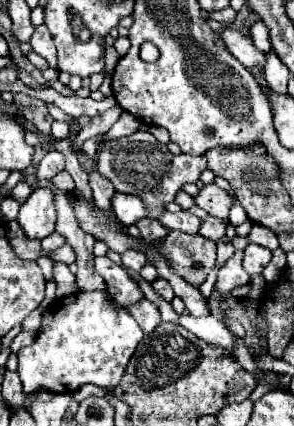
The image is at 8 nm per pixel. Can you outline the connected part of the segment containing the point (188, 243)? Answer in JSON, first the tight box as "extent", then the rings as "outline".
{"extent":[158,232,216,286],"outline":[[[170,232],[158,250],[170,260],[172,268],[190,284],[200,286],[216,260],[216,242],[200,234]]]}

